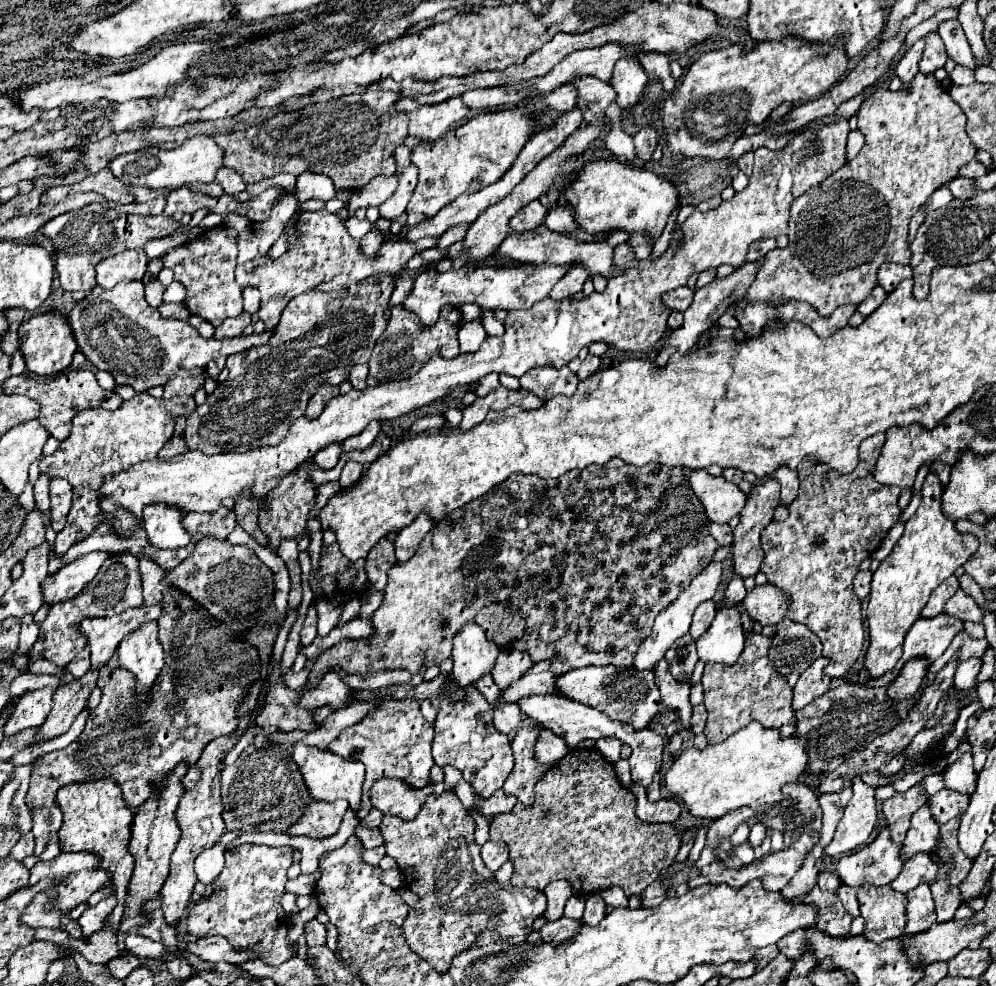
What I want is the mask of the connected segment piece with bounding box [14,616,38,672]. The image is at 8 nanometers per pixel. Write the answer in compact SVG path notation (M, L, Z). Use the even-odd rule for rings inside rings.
M24 616L22 618L22 630L20 630L20 644L18 644L18 652L16 652L18 658L14 660L18 670L22 670L22 672L28 670L28 654L30 654L36 640L38 640L38 626L36 626L34 618Z

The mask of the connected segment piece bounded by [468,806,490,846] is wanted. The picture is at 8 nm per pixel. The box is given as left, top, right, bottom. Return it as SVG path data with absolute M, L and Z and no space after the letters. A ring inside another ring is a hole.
M470 806L468 812L472 814L472 818L476 822L476 842L482 846L482 844L488 842L488 826L490 826L490 820L486 820L474 806Z

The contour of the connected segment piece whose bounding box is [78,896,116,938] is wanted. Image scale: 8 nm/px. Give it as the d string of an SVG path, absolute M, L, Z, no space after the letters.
M110 896L106 900L98 902L94 908L88 908L84 912L84 916L78 920L78 924L80 924L86 938L90 938L94 932L98 932L98 930L102 930L106 926L106 920L112 914L114 906L116 906L116 898Z

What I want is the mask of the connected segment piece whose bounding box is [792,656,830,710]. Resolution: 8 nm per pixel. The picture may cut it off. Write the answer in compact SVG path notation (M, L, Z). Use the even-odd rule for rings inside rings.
M822 656L808 670L804 670L794 686L794 710L802 710L806 704L810 704L814 698L822 696L830 690L830 678L824 674L824 666L828 660Z

